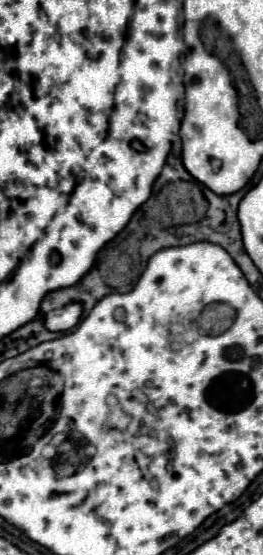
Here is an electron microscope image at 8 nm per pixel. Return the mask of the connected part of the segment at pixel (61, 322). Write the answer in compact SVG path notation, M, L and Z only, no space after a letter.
M71 302L43 316L44 325L52 332L66 332L79 323L81 314L83 314L83 306L79 302Z

